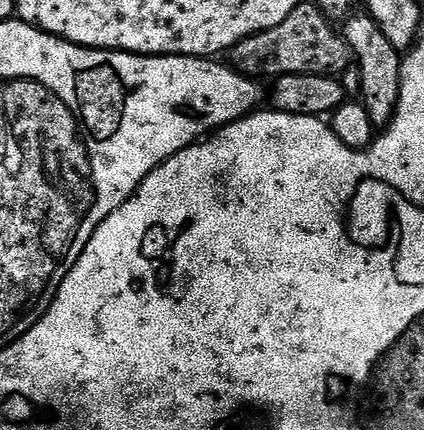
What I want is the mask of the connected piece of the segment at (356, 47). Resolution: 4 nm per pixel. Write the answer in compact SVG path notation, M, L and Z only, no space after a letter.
M361 14L361 16L349 15L342 27L342 35L348 44L348 50L351 59L360 67L360 96L359 103L364 105L366 114L370 118L370 122L374 126L387 125L396 113L396 102L400 98L400 62L401 53L390 42L390 38L386 38L386 34L382 34L371 16Z

